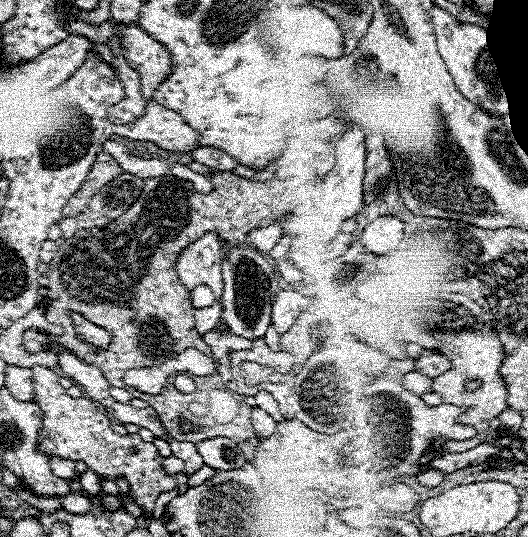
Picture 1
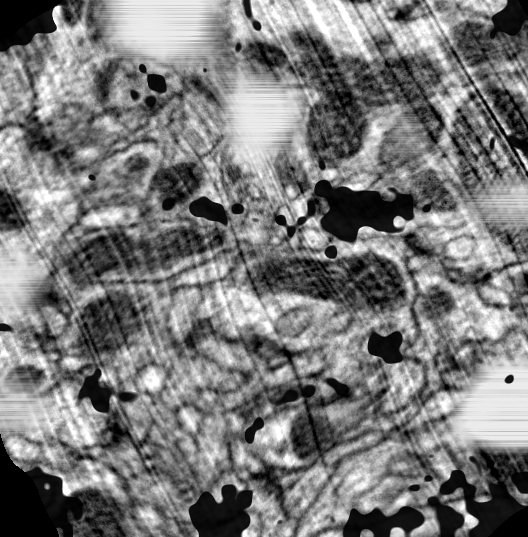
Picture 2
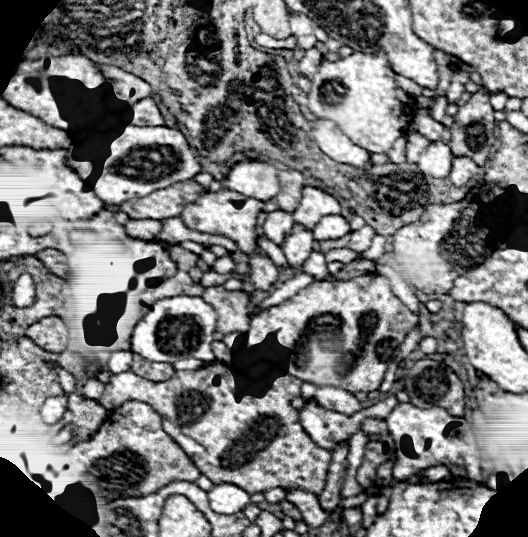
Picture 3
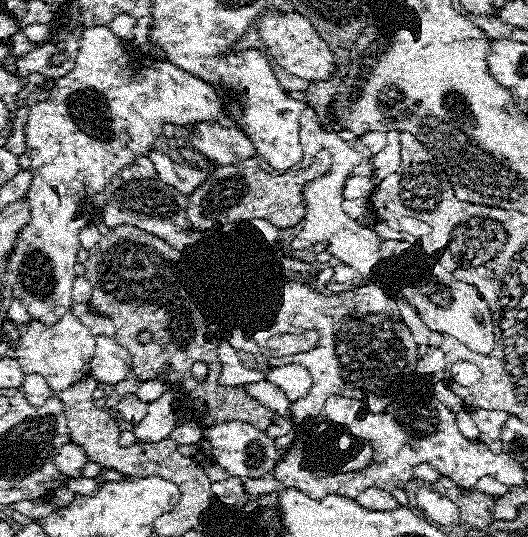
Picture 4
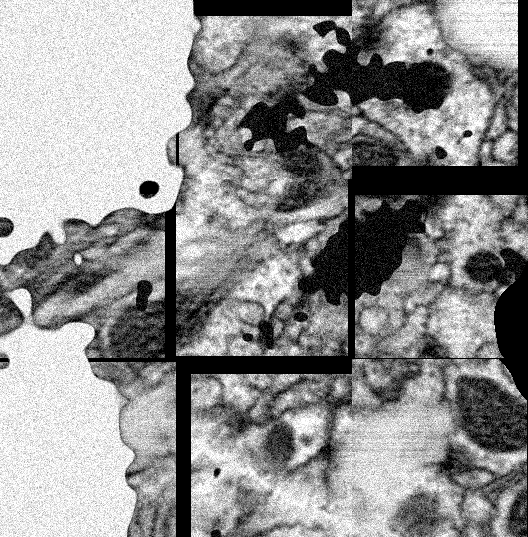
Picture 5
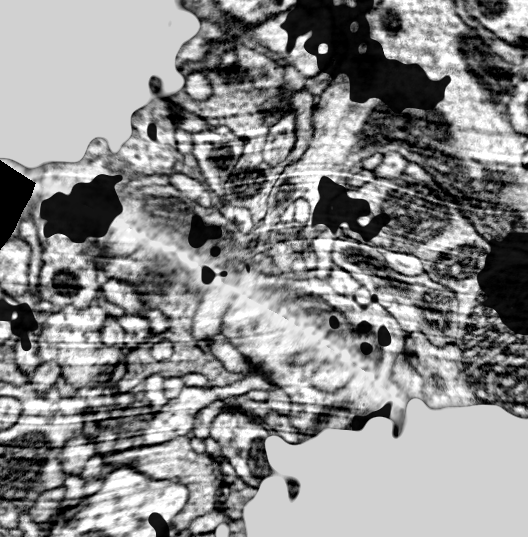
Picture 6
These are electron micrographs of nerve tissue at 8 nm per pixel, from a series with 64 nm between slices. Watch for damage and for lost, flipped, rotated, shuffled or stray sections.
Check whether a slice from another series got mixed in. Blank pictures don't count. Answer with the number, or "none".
3

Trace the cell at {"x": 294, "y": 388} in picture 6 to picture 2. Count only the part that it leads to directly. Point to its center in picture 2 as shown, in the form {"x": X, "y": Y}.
{"x": 367, "y": 278}

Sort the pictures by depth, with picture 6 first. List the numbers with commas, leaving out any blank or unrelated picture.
6, 2, 5, 4, 1

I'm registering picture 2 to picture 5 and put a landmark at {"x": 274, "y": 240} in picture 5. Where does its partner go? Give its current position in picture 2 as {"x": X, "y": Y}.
{"x": 236, "y": 267}

